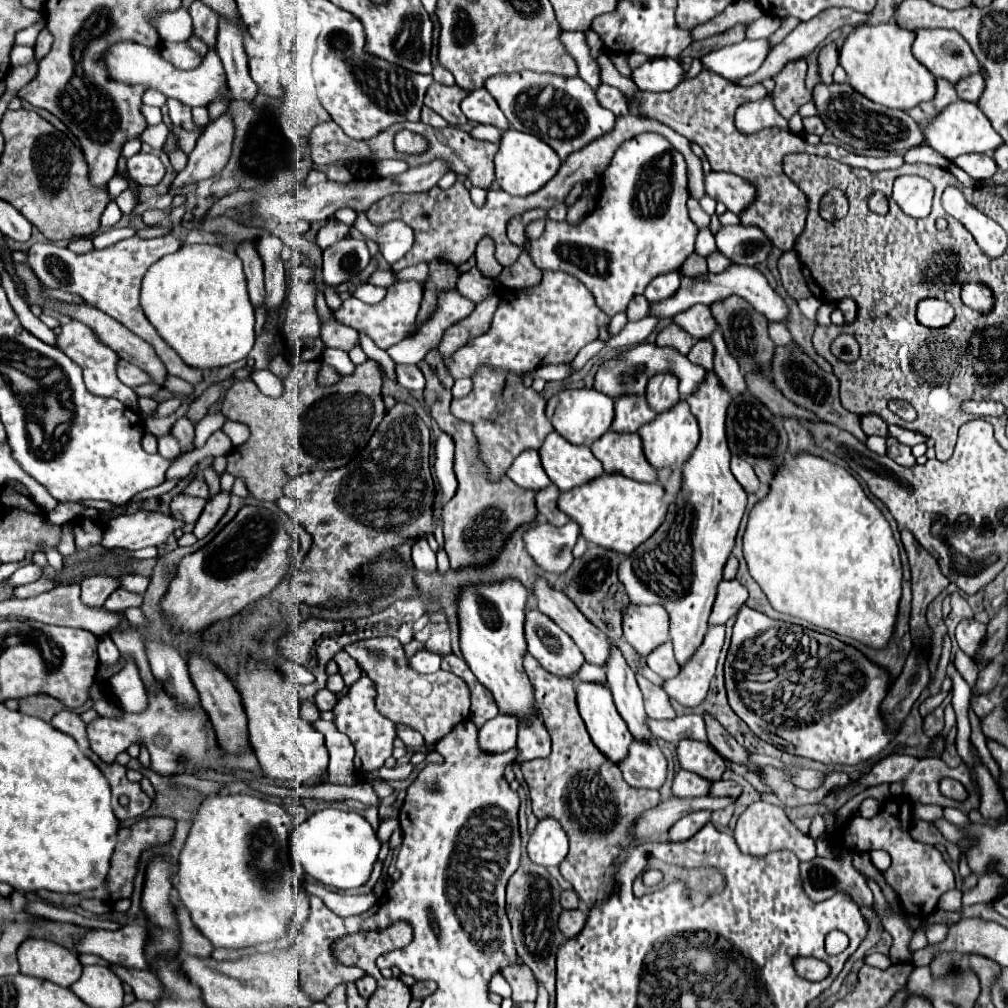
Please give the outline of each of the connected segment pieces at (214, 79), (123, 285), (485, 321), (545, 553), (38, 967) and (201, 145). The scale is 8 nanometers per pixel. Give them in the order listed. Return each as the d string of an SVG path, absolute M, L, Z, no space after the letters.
M119 42L117 46L111 46L105 54L105 64L109 70L109 76L119 82L127 84L149 84L149 88L161 90L167 98L175 98L187 106L209 106L215 100L223 100L229 96L225 70L221 66L221 60L215 50L209 50L203 58L201 66L193 70L179 70L171 66L157 50L149 50L147 46L135 44L135 42Z
M175 234L161 236L161 238L133 236L133 238L121 240L113 246L109 246L109 248L103 248L103 250L89 250L87 254L75 254L69 248L59 248L51 242L45 242L45 244L33 244L31 246L27 262L29 262L29 268L35 272L35 276L41 280L43 286L77 294L77 296L83 298L85 304L109 314L111 318L115 318L117 322L127 326L133 334L137 334L139 338L149 342L153 346L153 350L157 352L157 356L161 358L161 362L167 366L167 372L171 376L183 378L185 382L195 386L203 380L203 372L197 370L197 368L189 368L181 362L181 358L159 338L159 334L149 324L149 320L145 318L141 304L139 304L141 280L143 280L147 268L153 262L161 260L163 256L177 252L181 246L183 246L183 240Z
M497 292L489 294L489 298L485 298L483 302L477 304L477 308L473 310L473 314L461 322L457 322L455 326L451 326L445 336L443 336L443 342L439 346L439 352L441 352L441 358L447 360L449 356L455 354L457 348L465 346L469 340L485 334L491 326L491 318L495 314L499 306L499 296Z
M569 522L567 526L551 526L551 524L537 524L535 528L527 530L525 546L533 560L547 572L563 574L571 562L571 550L579 538L579 526Z
M25 940L17 950L21 974L49 980L57 986L71 986L81 976L77 954L49 940Z
M225 112L221 118L211 122L199 136L195 150L189 154L187 166L179 172L171 188L181 188L185 184L217 176L229 160L231 142L233 142L233 120Z

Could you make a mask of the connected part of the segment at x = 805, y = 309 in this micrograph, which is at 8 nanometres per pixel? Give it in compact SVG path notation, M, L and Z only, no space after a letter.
M809 296L809 298L803 298L803 300L798 301L798 306L801 308L801 312L807 316L807 318L815 318L819 306L821 306L821 300L815 298L815 296Z

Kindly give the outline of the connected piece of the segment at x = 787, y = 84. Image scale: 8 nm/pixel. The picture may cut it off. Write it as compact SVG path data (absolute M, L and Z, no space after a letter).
M803 58L793 60L785 64L781 74L775 74L775 90L773 90L773 102L775 108L781 112L783 118L791 118L799 112L803 104L811 100L811 92L805 88L805 74L807 74L807 62Z

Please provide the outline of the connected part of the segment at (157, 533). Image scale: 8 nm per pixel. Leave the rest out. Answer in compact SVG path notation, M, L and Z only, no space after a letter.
M159 512L125 514L109 520L101 546L105 546L107 550L141 550L145 546L159 546L177 528L183 528L183 522Z

